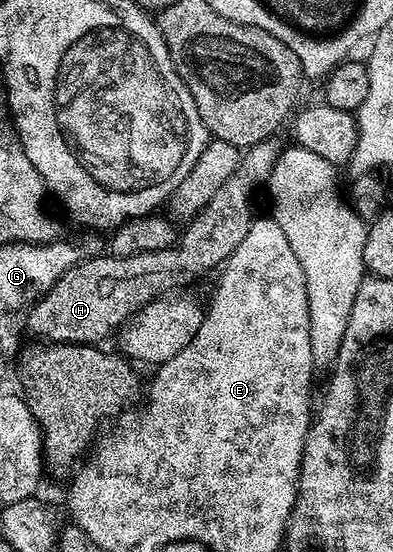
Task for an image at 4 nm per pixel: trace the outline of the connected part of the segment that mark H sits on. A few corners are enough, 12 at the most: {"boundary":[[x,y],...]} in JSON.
{"boundary":[[283,143],[242,154],[174,245],[73,266],[29,307],[46,342],[98,344],[217,271]]}

